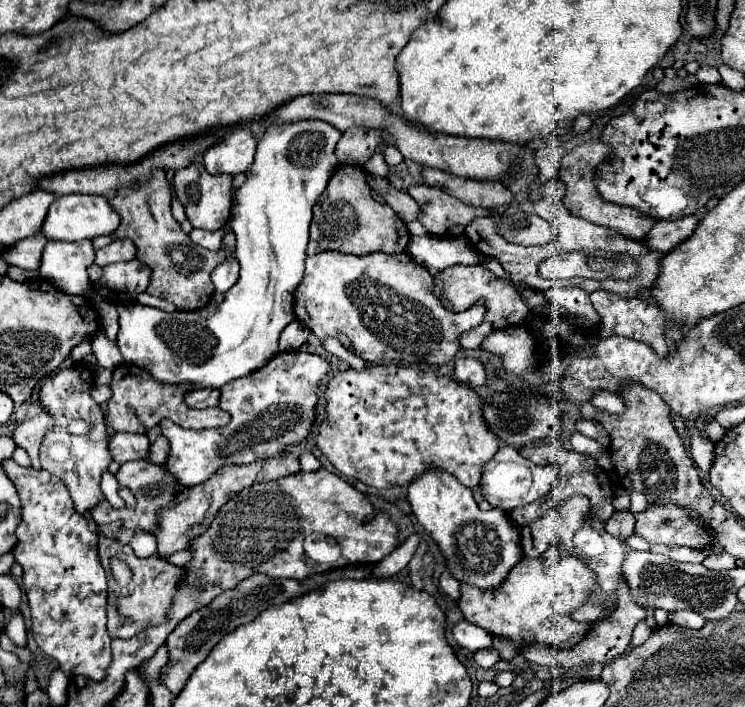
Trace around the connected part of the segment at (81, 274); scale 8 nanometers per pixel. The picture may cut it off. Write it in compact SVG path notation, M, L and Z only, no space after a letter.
M48 240L42 252L40 276L66 294L84 296L90 288L86 268L94 264L94 248L90 240L82 242L54 242Z

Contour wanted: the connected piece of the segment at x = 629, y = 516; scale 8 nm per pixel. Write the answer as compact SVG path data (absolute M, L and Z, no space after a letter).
M614 512L614 516L606 522L606 532L618 536L620 540L626 540L634 533L635 522L632 512Z

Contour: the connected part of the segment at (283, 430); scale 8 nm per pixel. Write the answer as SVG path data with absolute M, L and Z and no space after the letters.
M280 352L264 368L222 386L220 404L232 416L224 428L184 430L172 420L162 420L162 436L170 442L166 470L180 486L196 486L226 464L250 464L286 452L290 444L302 442L310 434L318 402L316 386L328 374L330 364L316 354Z

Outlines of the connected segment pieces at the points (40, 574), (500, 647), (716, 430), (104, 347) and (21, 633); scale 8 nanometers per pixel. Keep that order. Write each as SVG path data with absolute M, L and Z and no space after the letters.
M12 458L2 462L8 478L14 482L22 500L22 522L16 528L18 544L14 548L16 562L24 568L24 592L30 600L32 612L32 636L40 650L54 658L68 678L84 676L94 682L106 678L106 668L112 662L110 642L106 632L106 574L98 560L98 532L86 516L74 512L72 498L64 482L46 470L32 470L18 466Z
M494 638L494 648L500 652L500 656L504 660L512 660L514 656L518 656L518 648L510 642L510 640L502 640L502 638Z
M708 420L708 422L704 424L704 434L706 434L712 442L718 442L718 440L726 434L726 430L724 430L716 420Z
M100 328L100 330L94 334L92 354L96 356L98 366L108 368L108 370L114 370L114 368L118 368L118 366L124 362L124 360L122 360L122 354L118 352L116 342L110 342L110 340L106 338L104 328Z
M16 610L12 614L12 618L8 620L4 632L10 636L10 640L16 644L16 646L26 646L26 626L24 626L24 616L20 610Z

